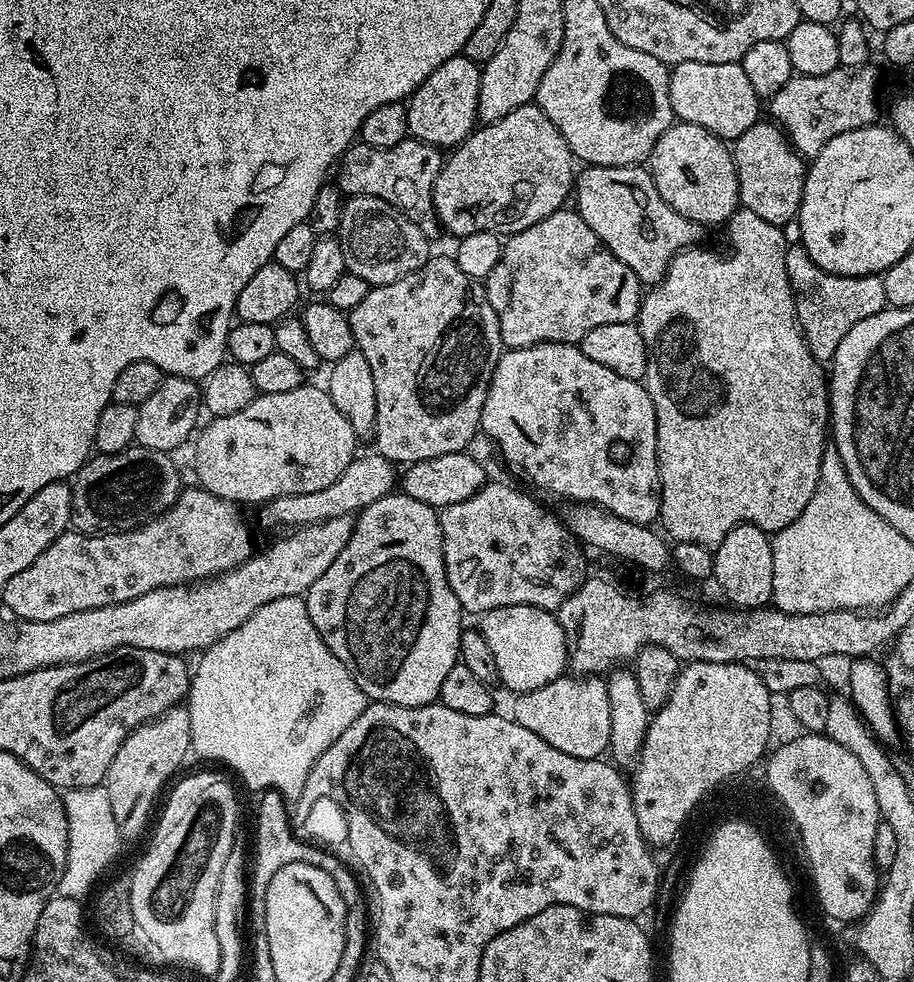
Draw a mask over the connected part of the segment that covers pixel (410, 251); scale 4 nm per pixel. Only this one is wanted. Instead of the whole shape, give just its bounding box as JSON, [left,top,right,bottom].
[338,196,430,286]

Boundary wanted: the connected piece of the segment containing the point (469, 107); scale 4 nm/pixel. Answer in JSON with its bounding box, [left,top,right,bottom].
[406,54,481,150]

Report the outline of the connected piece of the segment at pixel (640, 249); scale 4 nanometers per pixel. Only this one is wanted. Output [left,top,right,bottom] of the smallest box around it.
[578,168,694,291]

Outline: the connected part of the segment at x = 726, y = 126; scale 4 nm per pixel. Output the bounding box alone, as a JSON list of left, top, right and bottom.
[672,60,762,137]

